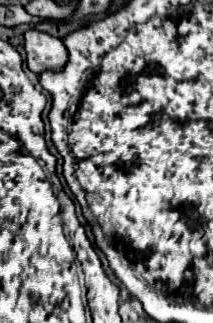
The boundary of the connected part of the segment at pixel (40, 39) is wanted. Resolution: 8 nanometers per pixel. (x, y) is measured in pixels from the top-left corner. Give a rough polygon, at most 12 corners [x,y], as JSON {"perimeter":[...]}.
{"perimeter":[[39,30],[25,32],[31,72],[59,70],[63,42]]}

